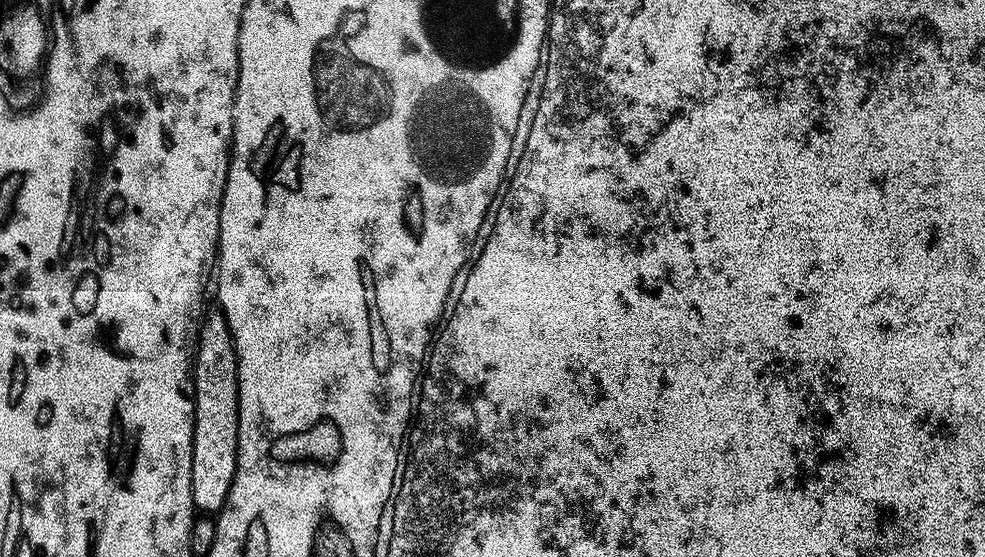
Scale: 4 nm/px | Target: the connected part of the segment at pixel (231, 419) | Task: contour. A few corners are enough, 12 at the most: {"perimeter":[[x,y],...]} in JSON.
{"perimeter":[[219,310],[201,323],[192,493],[219,514],[238,470],[240,363]]}

